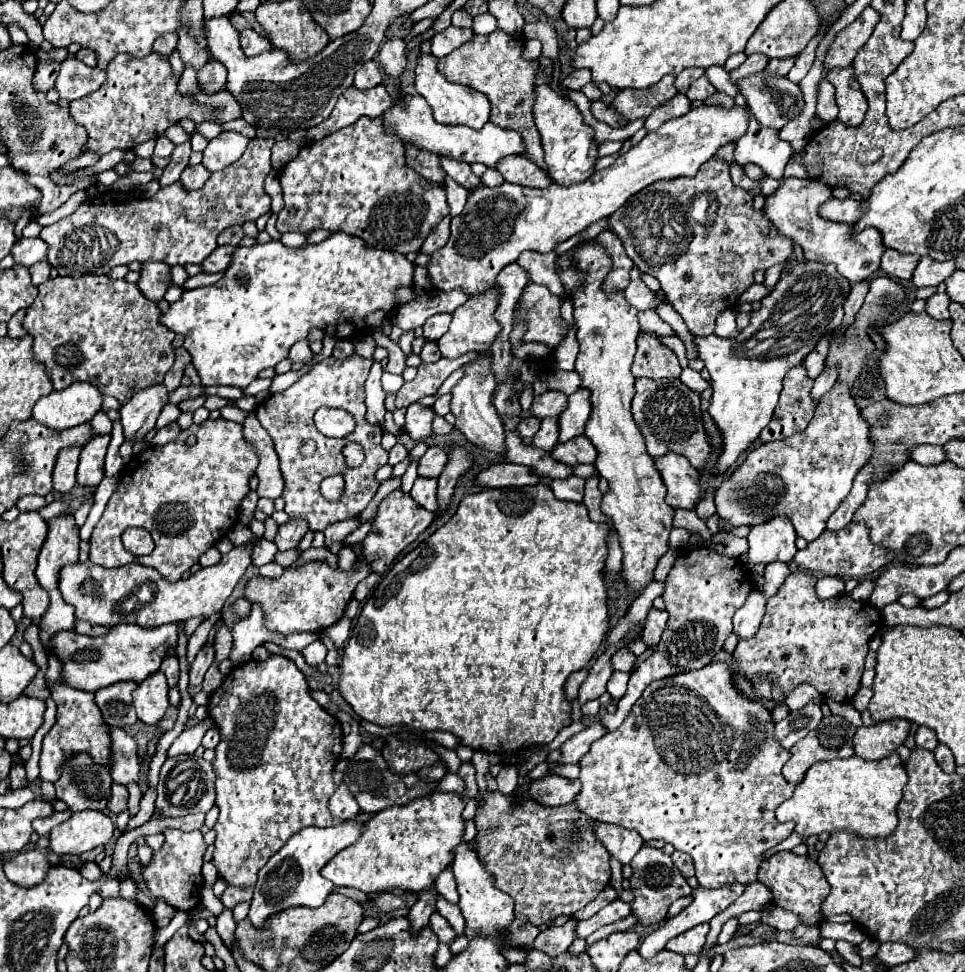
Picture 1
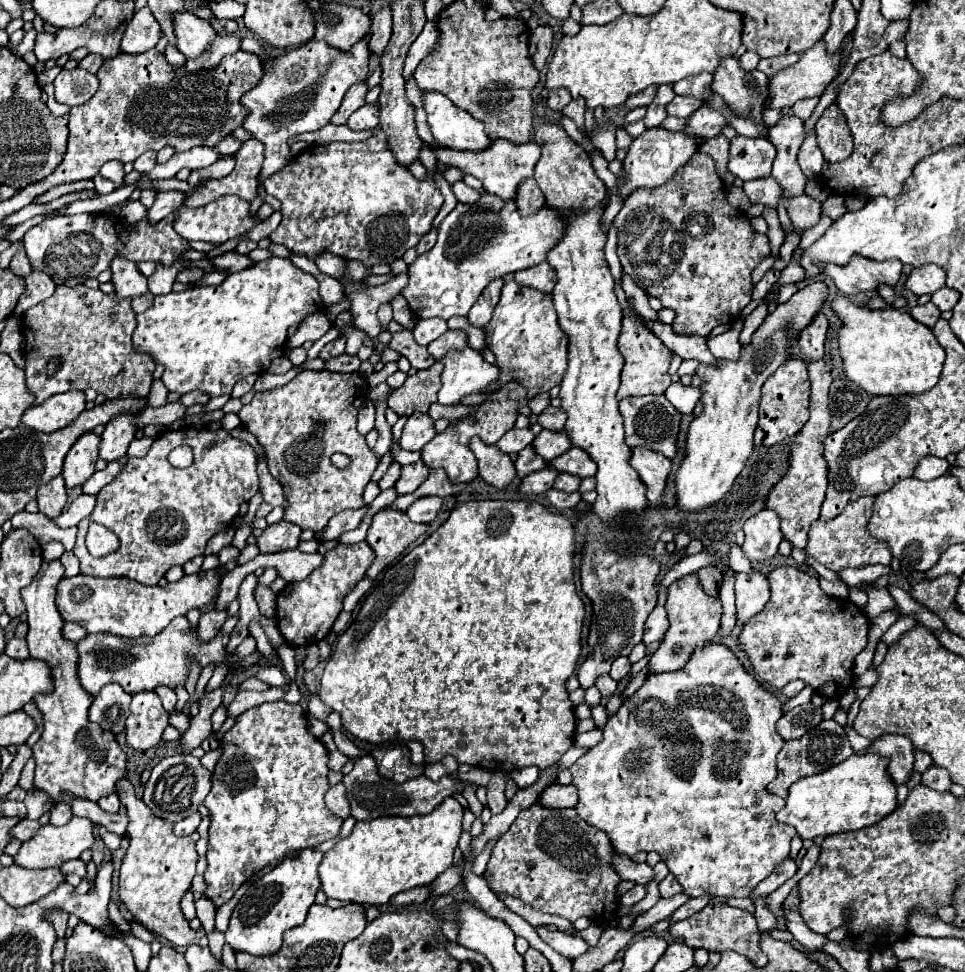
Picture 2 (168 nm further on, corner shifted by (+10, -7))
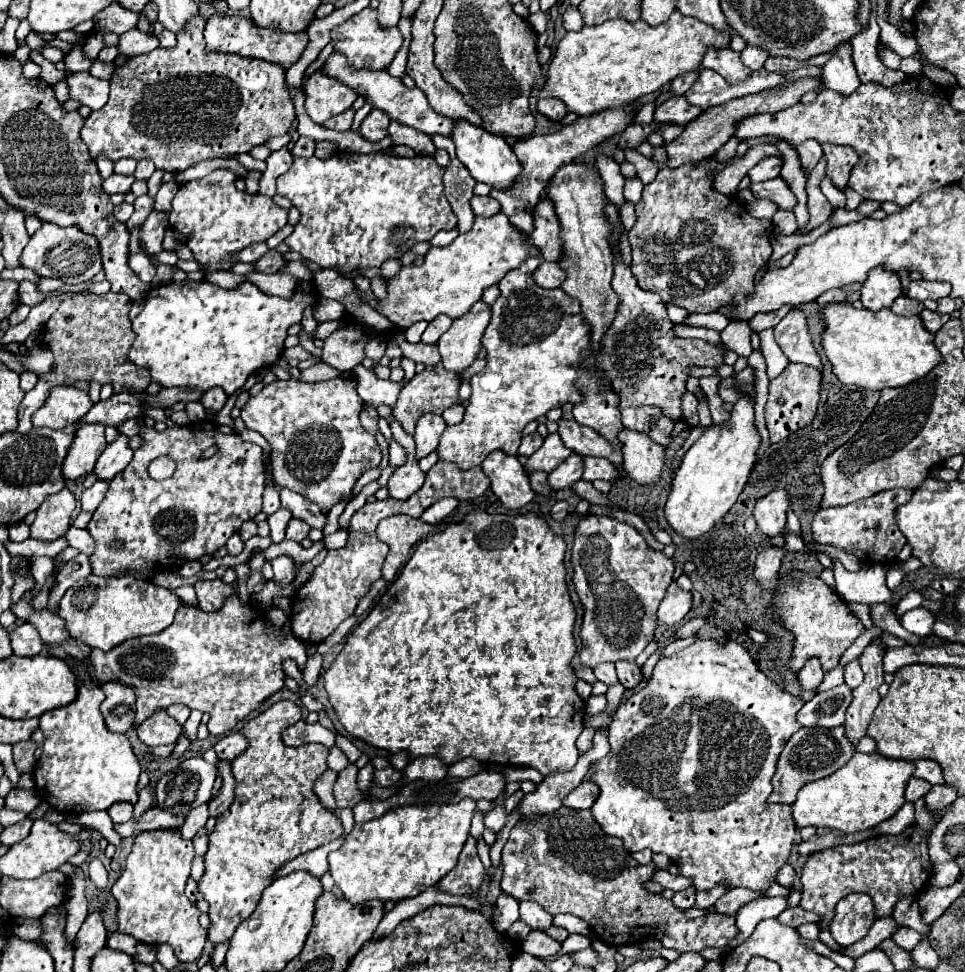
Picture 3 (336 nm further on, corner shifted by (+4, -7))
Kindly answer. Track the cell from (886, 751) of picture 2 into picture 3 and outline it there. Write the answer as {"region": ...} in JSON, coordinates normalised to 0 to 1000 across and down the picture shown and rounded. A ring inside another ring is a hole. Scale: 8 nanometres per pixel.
{"region":[[[945,800],[945,802],[941,805],[941,809],[939,809],[939,823],[941,823],[941,825],[949,825],[949,823],[958,821],[960,815],[962,815],[964,811],[966,811],[966,809],[960,807],[958,802],[953,802],[953,800]]]}

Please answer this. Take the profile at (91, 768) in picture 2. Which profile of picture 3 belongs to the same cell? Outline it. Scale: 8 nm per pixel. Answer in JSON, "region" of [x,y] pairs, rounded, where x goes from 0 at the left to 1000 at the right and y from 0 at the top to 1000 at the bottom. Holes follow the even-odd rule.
{"region":[[[75,685],[79,698],[81,698],[81,718],[64,728],[52,730],[41,737],[41,749],[46,753],[46,765],[44,765],[44,778],[35,788],[35,805],[37,815],[46,825],[50,825],[60,835],[87,835],[87,833],[112,833],[120,825],[143,825],[143,798],[145,798],[145,786],[139,778],[135,763],[131,755],[118,755],[110,749],[108,739],[104,735],[104,724],[108,720],[108,712],[104,706],[95,704],[93,700],[87,700],[87,689],[81,689]]]}

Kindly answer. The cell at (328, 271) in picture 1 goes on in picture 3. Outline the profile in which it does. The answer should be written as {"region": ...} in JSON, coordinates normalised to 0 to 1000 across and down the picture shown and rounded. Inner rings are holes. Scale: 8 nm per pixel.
{"region":[[[298,270],[290,280],[298,280],[309,284],[309,294],[305,298],[303,309],[294,309],[288,305],[278,305],[267,298],[267,294],[255,290],[245,298],[232,298],[216,288],[191,288],[191,290],[176,290],[164,296],[158,296],[149,307],[147,321],[137,329],[137,340],[141,350],[133,362],[133,370],[145,379],[155,383],[158,393],[166,395],[168,399],[189,397],[189,399],[205,399],[216,401],[228,397],[234,405],[245,403],[251,399],[255,389],[269,381],[280,379],[294,362],[296,340],[313,329],[313,319],[327,311],[327,294],[323,292],[323,280],[311,270]]]}

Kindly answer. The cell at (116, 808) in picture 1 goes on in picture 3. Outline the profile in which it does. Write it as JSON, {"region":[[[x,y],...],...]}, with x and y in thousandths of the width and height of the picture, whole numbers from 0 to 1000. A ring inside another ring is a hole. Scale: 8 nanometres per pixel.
{"region":[[[122,825],[122,827],[112,831],[112,840],[116,842],[118,848],[128,848],[128,846],[133,846],[137,842],[137,831],[139,829],[133,827],[133,825]]]}

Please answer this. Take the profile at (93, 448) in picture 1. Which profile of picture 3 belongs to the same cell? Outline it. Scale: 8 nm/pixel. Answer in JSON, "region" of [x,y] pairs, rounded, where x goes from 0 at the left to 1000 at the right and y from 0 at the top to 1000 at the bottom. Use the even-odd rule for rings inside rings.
{"region":[[[81,436],[81,444],[77,447],[77,457],[64,477],[66,490],[79,494],[87,488],[93,488],[108,461],[110,453],[106,436]]]}

